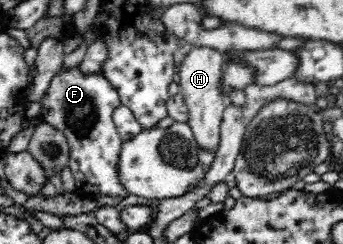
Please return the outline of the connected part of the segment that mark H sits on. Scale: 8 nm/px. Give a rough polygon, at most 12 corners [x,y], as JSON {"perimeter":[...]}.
{"perimeter":[[194,47],[178,69],[188,124],[216,153],[231,104],[221,92],[220,51]]}

